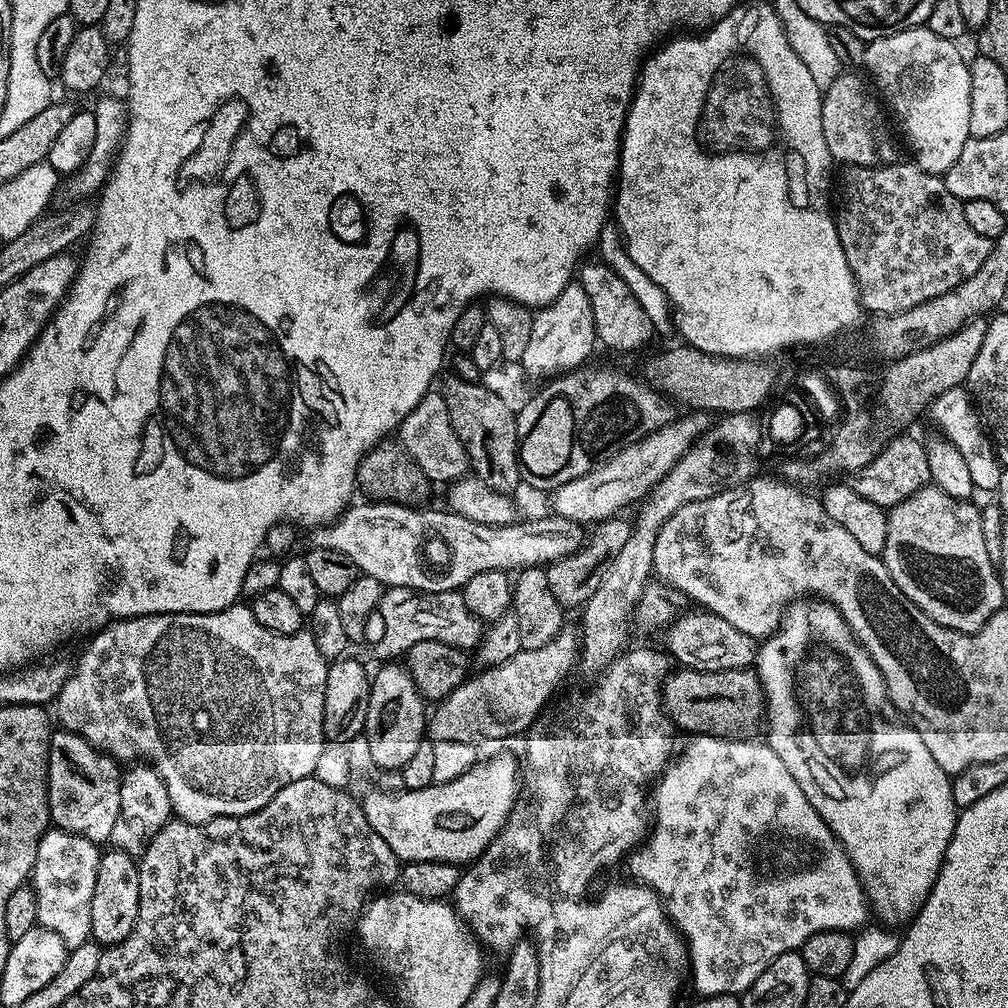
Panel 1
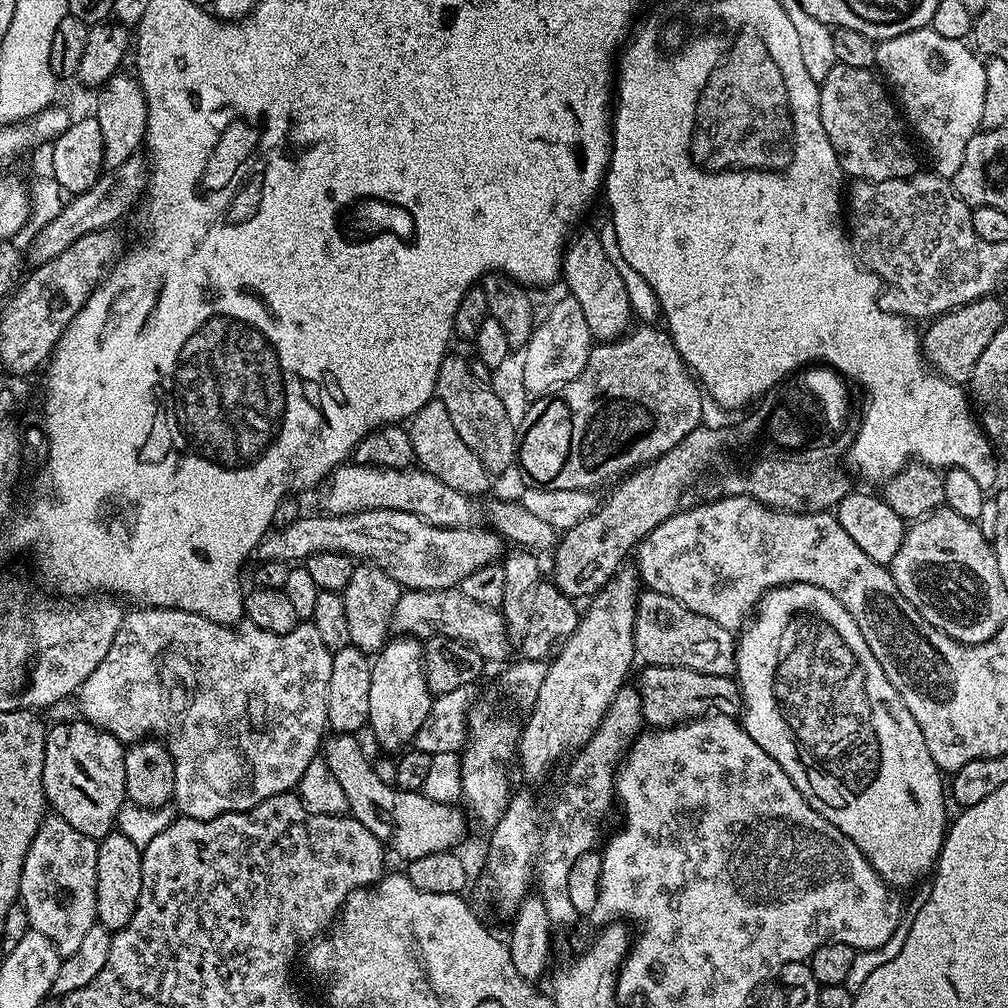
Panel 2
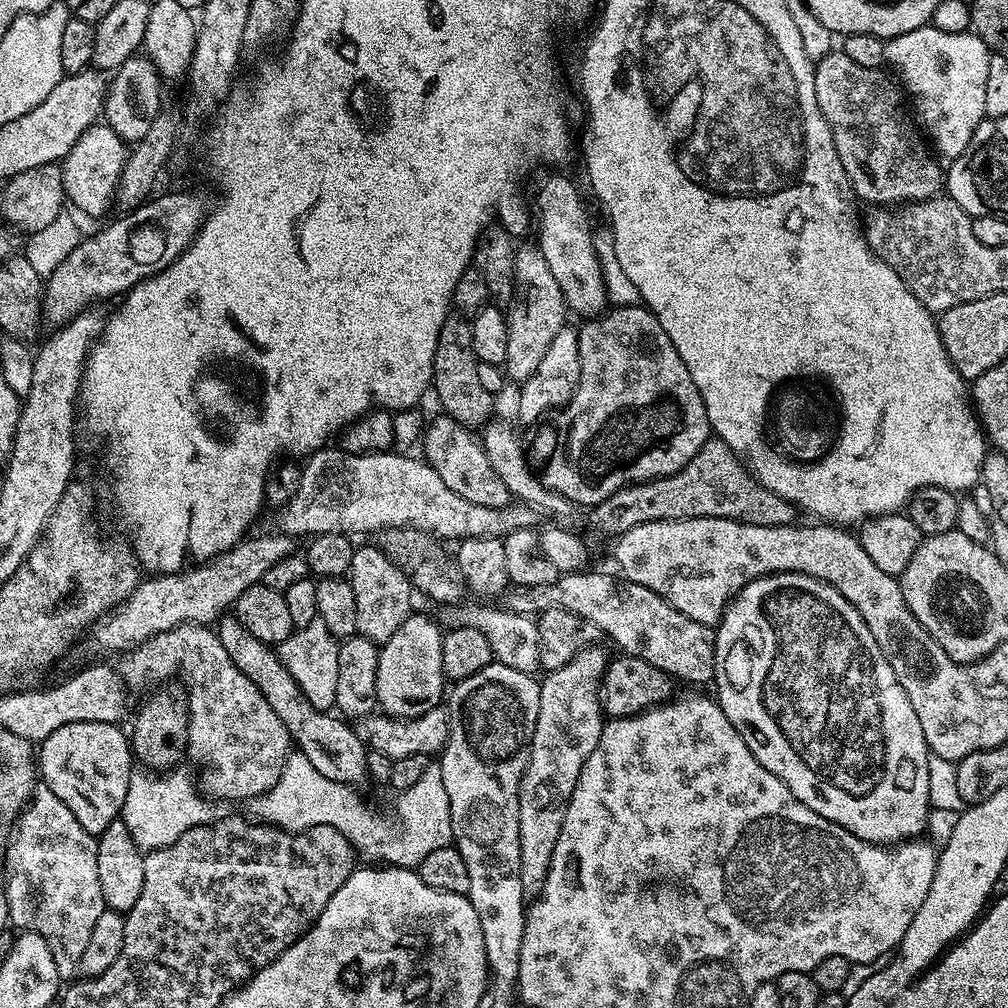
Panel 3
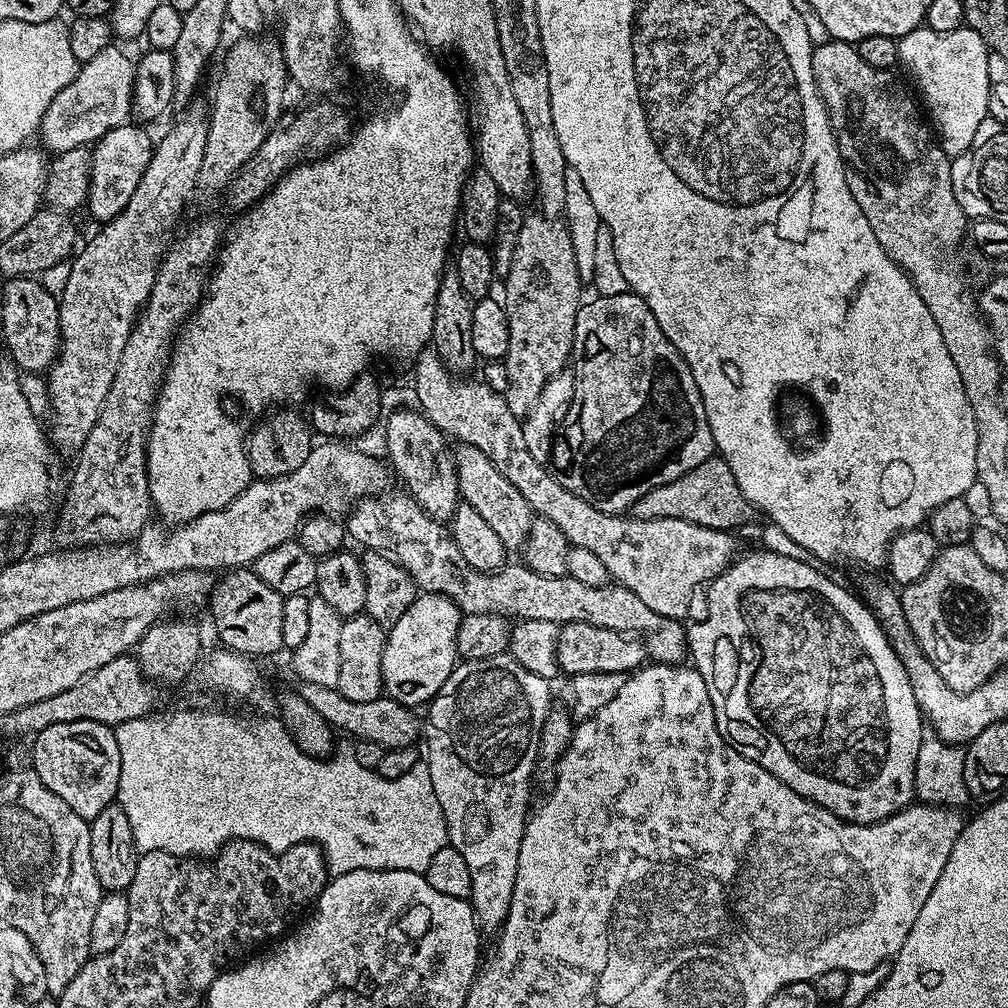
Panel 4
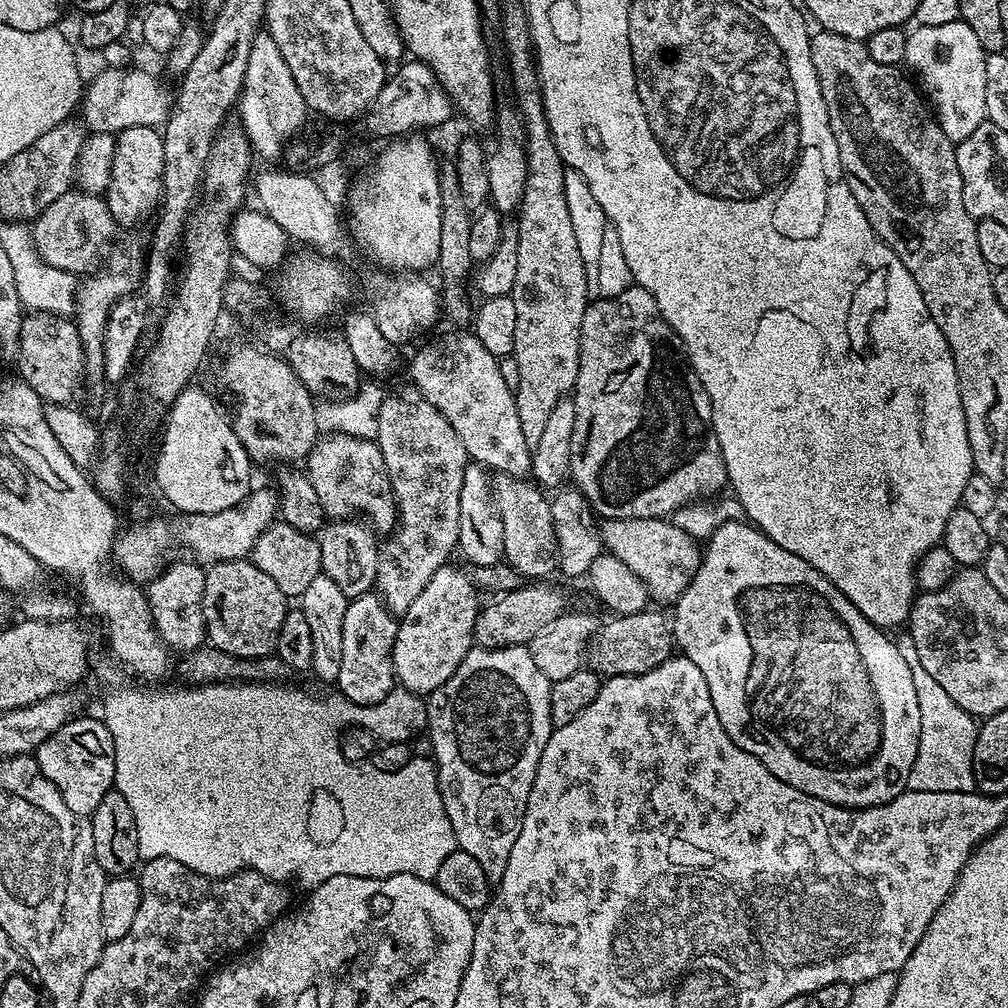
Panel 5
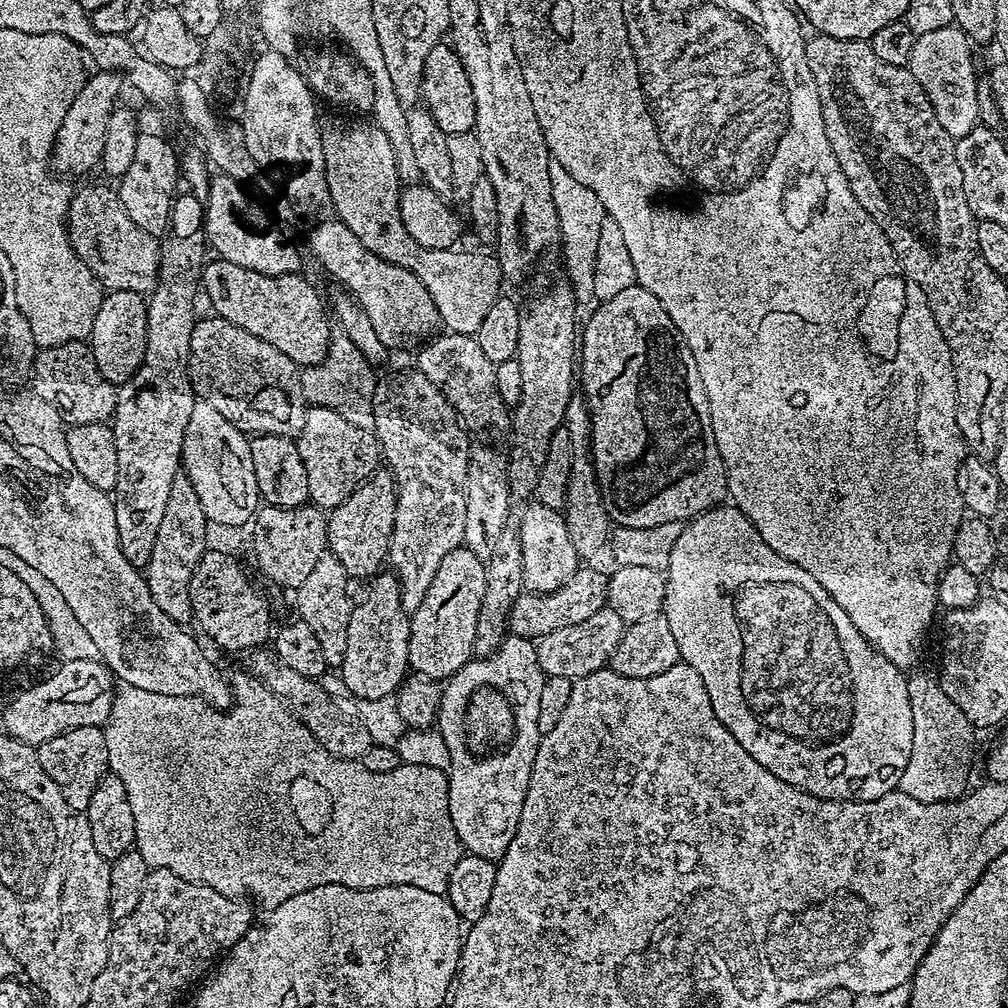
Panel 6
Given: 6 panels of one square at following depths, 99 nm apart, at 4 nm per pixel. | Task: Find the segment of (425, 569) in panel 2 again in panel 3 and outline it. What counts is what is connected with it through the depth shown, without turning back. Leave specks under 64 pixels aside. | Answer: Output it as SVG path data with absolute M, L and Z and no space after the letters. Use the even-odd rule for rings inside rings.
M287 534L275 535L260 536L254 540L244 538L221 556L185 567L182 572L156 574L151 578L141 579L138 587L124 601L116 605L113 611L104 613L92 625L90 635L93 642L104 652L119 653L158 632L177 628L179 624L208 626L219 621L250 585L263 581L266 570L274 566L274 562L297 551L297 541L293 537Z

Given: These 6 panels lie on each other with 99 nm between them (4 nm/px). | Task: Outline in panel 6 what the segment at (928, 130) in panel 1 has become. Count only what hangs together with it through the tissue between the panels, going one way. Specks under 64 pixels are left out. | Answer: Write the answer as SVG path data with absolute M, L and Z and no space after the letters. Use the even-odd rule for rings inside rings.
M958 27L934 30L930 34L916 37L914 50L910 53L908 69L914 78L918 78L918 86L928 95L928 101L934 106L934 114L938 114L938 122L946 134L959 138L970 134L980 124L980 107L978 106L978 86L981 81L976 77L976 60L972 57L974 45L967 34Z

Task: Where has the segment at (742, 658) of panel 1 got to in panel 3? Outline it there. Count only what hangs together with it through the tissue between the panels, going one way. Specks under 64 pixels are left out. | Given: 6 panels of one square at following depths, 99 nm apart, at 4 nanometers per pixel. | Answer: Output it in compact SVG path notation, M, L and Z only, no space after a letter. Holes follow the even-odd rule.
M590 571L557 575L553 584L533 588L513 587L507 593L506 608L509 612L525 614L539 614L551 608L570 610L570 614L583 620L585 625L605 632L620 647L623 655L642 658L670 678L685 680L688 684L704 684L713 679L716 646L709 625L686 618L686 614L674 610L661 596L646 590L646 586L632 584L615 575L607 576L604 572Z

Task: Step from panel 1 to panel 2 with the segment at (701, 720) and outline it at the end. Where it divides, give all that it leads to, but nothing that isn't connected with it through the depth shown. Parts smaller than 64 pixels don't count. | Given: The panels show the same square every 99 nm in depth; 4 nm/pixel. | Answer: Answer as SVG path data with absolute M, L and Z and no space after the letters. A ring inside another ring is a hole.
M661 664L641 667L640 705L645 725L657 728L671 728L673 724L698 720L709 714L735 717L741 711L740 686L731 675L707 676L698 670L675 668Z

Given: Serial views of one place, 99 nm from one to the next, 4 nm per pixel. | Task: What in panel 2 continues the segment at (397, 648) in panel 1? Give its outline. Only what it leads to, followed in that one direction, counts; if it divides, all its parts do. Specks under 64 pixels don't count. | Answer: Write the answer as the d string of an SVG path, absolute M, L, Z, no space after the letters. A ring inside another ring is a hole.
M459 587L401 591L398 606L394 606L390 628L393 633L404 638L441 635L461 640L471 644L474 650L478 650L478 654L489 665L500 663L503 665L509 659L507 656L511 654L512 648L514 652L514 640L508 635L508 627L503 615L497 609L481 606L480 603L466 598L466 594L462 594Z

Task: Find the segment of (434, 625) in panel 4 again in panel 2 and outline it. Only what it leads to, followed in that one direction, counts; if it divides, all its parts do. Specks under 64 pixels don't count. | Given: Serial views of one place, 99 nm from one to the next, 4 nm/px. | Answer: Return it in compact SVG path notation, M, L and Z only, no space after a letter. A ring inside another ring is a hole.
M392 638L377 652L372 660L370 674L370 714L367 727L381 744L383 751L396 754L407 749L418 734L430 706L434 693L428 689L424 673L424 645L416 638Z

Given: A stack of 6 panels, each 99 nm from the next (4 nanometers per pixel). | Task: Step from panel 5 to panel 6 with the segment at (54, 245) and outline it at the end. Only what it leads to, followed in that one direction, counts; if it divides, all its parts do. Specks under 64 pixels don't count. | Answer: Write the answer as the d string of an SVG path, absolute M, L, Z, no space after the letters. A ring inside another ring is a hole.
M102 184L78 188L68 207L67 225L71 248L105 291L148 294L155 289L160 271L159 239L134 225L117 189Z

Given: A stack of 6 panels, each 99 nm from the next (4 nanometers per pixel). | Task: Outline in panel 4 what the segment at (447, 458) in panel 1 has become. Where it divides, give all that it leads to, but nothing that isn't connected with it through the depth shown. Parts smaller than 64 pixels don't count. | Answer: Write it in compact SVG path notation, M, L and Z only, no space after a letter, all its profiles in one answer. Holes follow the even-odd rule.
M457 443L454 448L454 471L456 481L460 487L460 500L465 504L474 506L482 518L486 518L486 523L492 527L494 534L502 538L504 547L509 550L519 549L523 545L524 539L528 536L528 531L534 519L534 513L531 506L498 474L494 462L482 454L482 450L474 450L474 446L469 444Z

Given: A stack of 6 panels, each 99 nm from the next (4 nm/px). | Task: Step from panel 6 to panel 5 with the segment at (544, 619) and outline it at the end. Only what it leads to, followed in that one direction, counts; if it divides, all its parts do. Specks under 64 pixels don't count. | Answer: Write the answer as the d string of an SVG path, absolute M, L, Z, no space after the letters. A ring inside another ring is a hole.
M530 582L524 586L518 586L513 592L505 592L497 595L493 604L488 604L479 609L474 622L473 641L481 648L509 648L510 646L528 646L532 639L554 618L563 616L566 611L564 596L556 588L546 586L547 583Z

